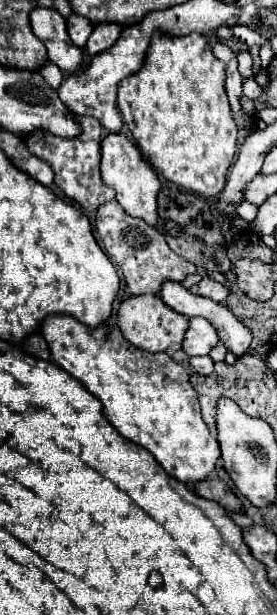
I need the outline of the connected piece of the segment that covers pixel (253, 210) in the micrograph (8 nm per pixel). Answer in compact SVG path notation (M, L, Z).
M242 202L242 204L238 206L238 216L240 216L242 220L246 220L246 222L252 222L252 220L256 218L256 214L258 214L258 206L256 206L256 204Z

